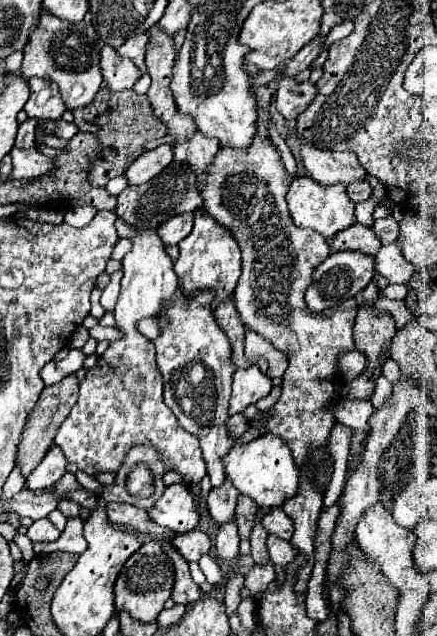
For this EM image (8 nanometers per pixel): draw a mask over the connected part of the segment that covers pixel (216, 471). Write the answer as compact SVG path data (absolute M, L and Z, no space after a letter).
M178 289L168 311L162 315L166 325L160 337L154 339L154 345L158 369L164 377L164 403L174 411L180 427L198 437L210 483L212 487L220 487L226 479L222 457L234 443L226 433L226 421L230 383L236 367L230 363L228 337L212 317L212 299L214 291L198 291L192 299L186 299L182 289Z

